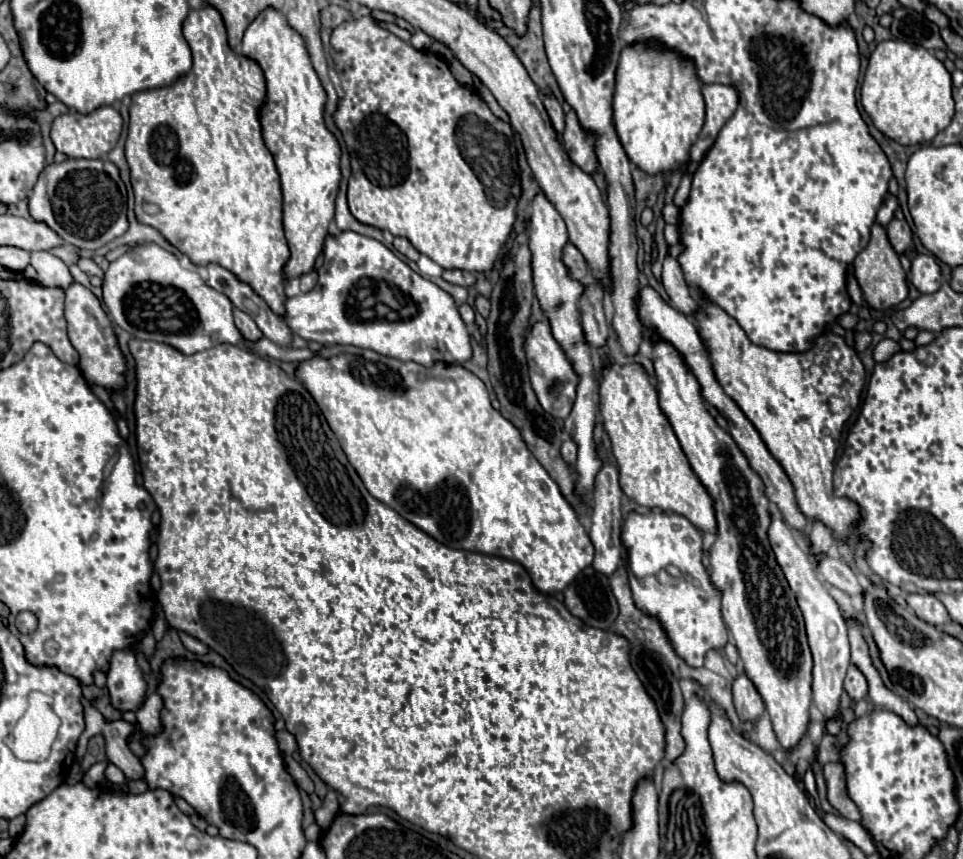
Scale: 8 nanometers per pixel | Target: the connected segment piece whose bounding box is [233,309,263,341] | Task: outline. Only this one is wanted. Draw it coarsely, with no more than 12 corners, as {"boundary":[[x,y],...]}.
{"boundary":[[235,309],[235,325],[249,341],[263,337],[247,313]]}

